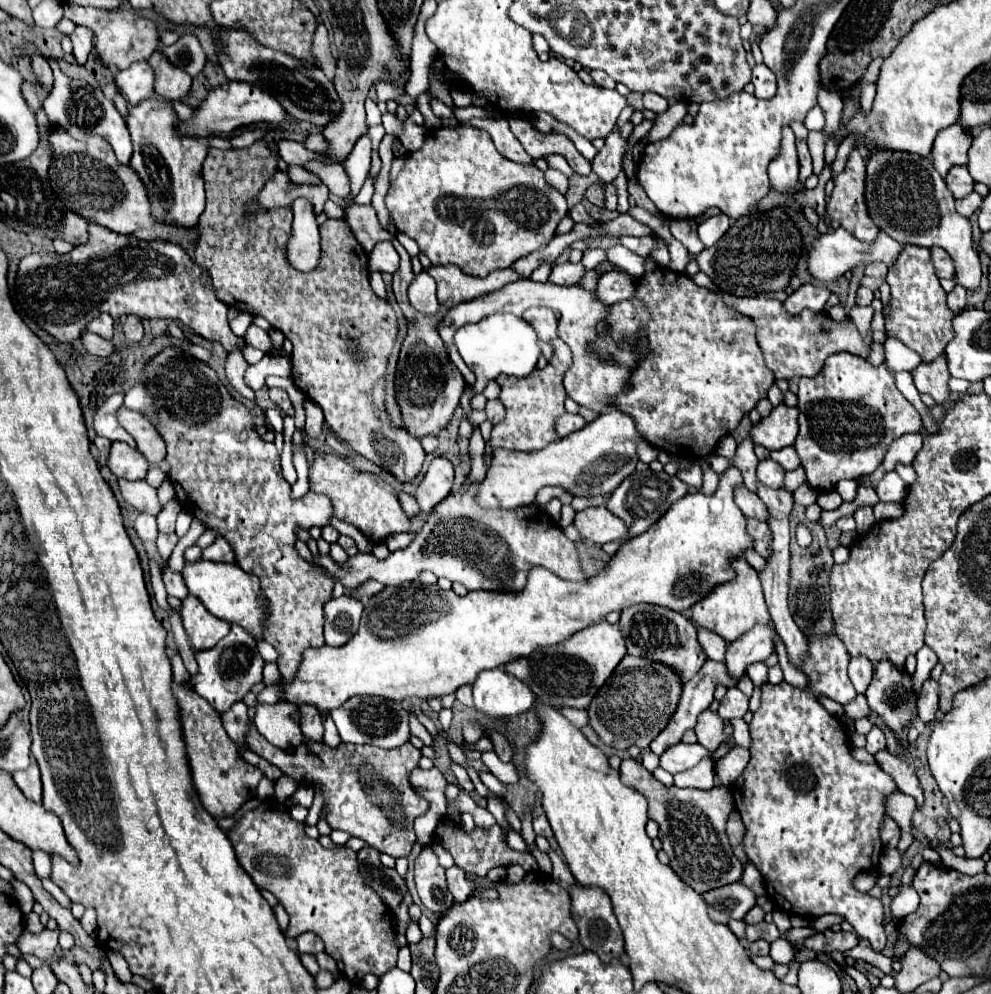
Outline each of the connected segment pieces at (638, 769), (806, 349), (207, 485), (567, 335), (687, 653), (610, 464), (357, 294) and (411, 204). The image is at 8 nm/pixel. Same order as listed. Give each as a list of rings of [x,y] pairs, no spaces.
[[[623,759],[621,781],[627,787],[637,789],[649,801],[649,819],[659,825],[659,839],[663,851],[671,859],[671,867],[681,879],[693,887],[699,895],[719,889],[727,883],[735,883],[743,875],[741,861],[733,855],[727,837],[727,817],[733,811],[733,795],[729,787],[713,787],[709,791],[701,789],[679,789],[675,785],[665,787],[659,783],[637,759]]]
[[[863,265],[855,267],[851,283],[849,283],[849,293],[845,301],[845,321],[833,321],[829,315],[815,313],[815,311],[801,311],[799,315],[787,315],[783,311],[783,303],[777,299],[767,299],[767,297],[731,297],[723,295],[723,301],[737,309],[739,313],[755,319],[757,323],[757,339],[765,355],[765,363],[769,369],[773,369],[777,379],[793,379],[793,377],[815,377],[819,371],[823,371],[823,363],[829,355],[835,355],[839,351],[849,351],[859,357],[869,357],[871,353],[871,343],[873,343],[873,331],[869,331],[867,337],[859,333],[855,327],[853,319],[849,317],[849,311],[855,307],[855,295],[863,279]]]
[[[169,345],[151,357],[143,365],[141,383],[155,403],[153,425],[165,441],[165,461],[169,465],[169,479],[173,483],[177,501],[181,503],[183,511],[199,519],[207,529],[215,529],[219,535],[223,535],[233,545],[239,567],[247,573],[255,573],[261,579],[261,597],[265,601],[263,639],[279,651],[277,665],[283,679],[295,679],[303,651],[325,645],[323,605],[331,599],[333,585],[337,583],[337,579],[323,575],[323,571],[315,571],[311,563],[299,557],[295,549],[297,529],[325,527],[333,515],[331,501],[327,495],[317,493],[307,493],[301,499],[291,497],[291,485],[281,475],[279,453],[273,443],[263,441],[263,437],[255,431],[255,419],[251,411],[241,401],[231,397],[227,387],[219,381],[217,373],[209,365],[187,355],[181,347]]]
[[[521,279],[521,281],[515,281],[515,283],[507,283],[503,289],[495,291],[491,295],[483,295],[483,297],[477,297],[473,301],[467,301],[467,303],[461,303],[457,307],[451,307],[449,313],[443,317],[443,321],[439,323],[439,335],[441,335],[441,339],[447,345],[451,361],[461,369],[467,385],[475,385],[475,375],[463,363],[459,351],[455,351],[455,341],[453,341],[455,331],[459,327],[467,325],[467,323],[477,323],[483,317],[493,315],[493,313],[521,315],[525,309],[529,309],[533,305],[545,305],[545,307],[551,307],[551,309],[561,313],[559,337],[573,351],[573,365],[565,373],[563,387],[565,387],[567,395],[575,403],[579,403],[581,407],[591,409],[593,413],[601,413],[611,403],[611,397],[617,397],[619,393],[623,393],[627,389],[627,383],[629,383],[635,367],[639,367],[639,363],[643,359],[651,359],[651,349],[647,345],[643,345],[647,341],[645,327],[639,327],[635,345],[627,345],[627,343],[625,345],[617,345],[615,339],[611,339],[611,327],[607,327],[607,321],[605,321],[607,311],[611,311],[611,307],[605,305],[597,297],[595,291],[583,289],[579,285],[559,287],[559,285],[551,283],[551,281],[535,283],[531,279]]]
[[[639,603],[627,607],[627,611],[621,613],[621,631],[627,641],[627,651],[629,655],[645,655],[649,659],[661,661],[671,665],[675,671],[683,675],[683,683],[689,681],[703,665],[705,653],[697,641],[697,631],[691,625],[691,621],[671,609],[659,607],[659,605],[649,605],[649,603]]]
[[[609,407],[595,421],[587,423],[583,431],[575,431],[555,443],[539,451],[519,453],[497,449],[493,451],[493,463],[487,471],[487,477],[479,485],[479,493],[475,501],[481,507],[497,507],[497,509],[515,509],[523,505],[531,505],[541,487],[557,485],[573,495],[597,495],[597,493],[613,493],[625,477],[635,471],[639,461],[637,445],[645,441],[639,435],[635,421],[623,411]]]
[[[255,141],[245,149],[209,149],[207,159],[203,163],[203,181],[207,191],[207,207],[199,217],[197,229],[199,239],[195,243],[195,263],[203,269],[201,279],[213,285],[217,299],[227,303],[237,311],[247,311],[251,315],[265,317],[271,327],[285,333],[285,337],[293,343],[291,363],[293,363],[293,381],[301,389],[301,393],[315,401],[325,415],[325,423],[333,429],[333,433],[343,439],[353,451],[371,459],[375,465],[391,471],[399,481],[411,481],[425,459],[425,451],[407,429],[395,427],[389,419],[385,407],[385,373],[391,349],[397,339],[397,317],[389,301],[379,299],[369,285],[367,271],[367,253],[357,243],[351,227],[345,219],[325,221],[321,225],[321,261],[309,273],[295,271],[287,263],[287,243],[291,239],[291,209],[275,207],[275,209],[257,209],[245,211],[247,205],[257,201],[259,189],[277,173],[279,155],[275,155],[267,141]]]
[[[459,125],[457,129],[437,129],[425,139],[419,151],[407,155],[399,177],[389,187],[385,205],[397,231],[415,239],[421,253],[427,255],[433,265],[457,265],[467,275],[485,277],[489,271],[507,269],[517,259],[545,247],[569,211],[563,199],[565,197],[545,181],[541,169],[507,159],[495,149],[485,131]]]

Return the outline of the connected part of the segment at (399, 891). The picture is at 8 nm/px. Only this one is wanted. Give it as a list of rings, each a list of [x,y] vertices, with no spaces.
[[[371,847],[361,849],[357,853],[357,865],[359,865],[359,873],[363,875],[365,883],[373,891],[377,891],[377,895],[383,899],[383,903],[389,909],[395,909],[399,901],[403,899],[403,893],[407,891],[405,879],[399,877],[395,869],[383,867],[379,861],[379,853]]]

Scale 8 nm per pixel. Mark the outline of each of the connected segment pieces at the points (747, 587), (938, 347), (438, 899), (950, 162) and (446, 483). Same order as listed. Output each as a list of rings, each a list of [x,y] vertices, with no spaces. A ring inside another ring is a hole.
[[[735,559],[731,565],[737,571],[737,577],[729,583],[717,585],[705,599],[691,607],[693,621],[699,623],[703,629],[721,635],[725,641],[735,641],[739,635],[751,631],[753,625],[769,621],[769,611],[763,599],[763,585],[759,573],[745,559]]]
[[[903,245],[903,253],[887,273],[887,283],[891,287],[893,297],[885,315],[887,337],[901,339],[909,349],[917,351],[925,363],[933,361],[937,355],[945,351],[945,345],[953,337],[953,313],[945,303],[947,293],[939,285],[937,271],[931,263],[931,251],[917,245]]]
[[[429,845],[415,859],[415,883],[421,903],[429,911],[445,913],[453,905],[453,895],[445,883],[445,869],[437,863],[437,857]]]
[[[957,123],[939,131],[931,151],[931,161],[941,177],[945,177],[953,165],[967,165],[967,151],[971,141],[973,137]]]
[[[435,457],[429,463],[429,469],[423,481],[417,485],[417,505],[421,513],[431,513],[435,507],[449,495],[453,485],[453,465],[445,457]]]

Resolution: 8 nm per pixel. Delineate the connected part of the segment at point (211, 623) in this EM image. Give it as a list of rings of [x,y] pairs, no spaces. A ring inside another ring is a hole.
[[[187,595],[183,599],[181,619],[195,651],[215,647],[215,643],[219,643],[219,639],[223,639],[231,629],[227,621],[211,615],[195,595]]]

